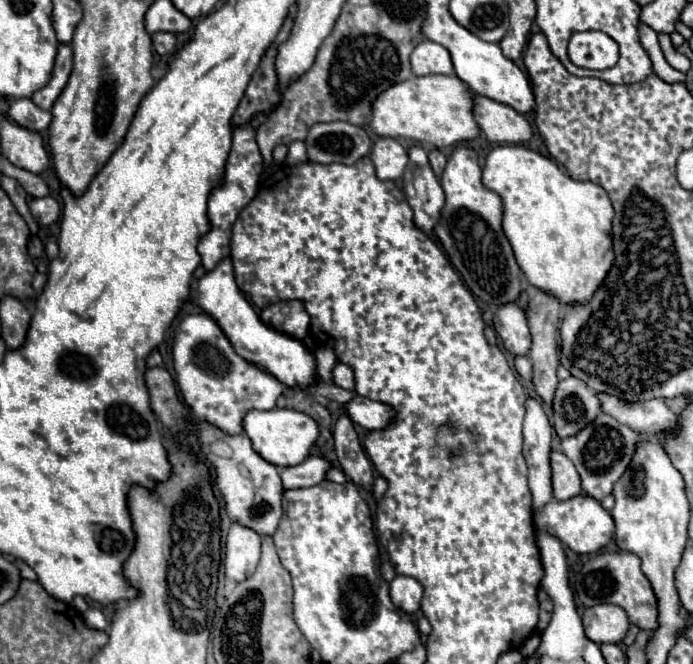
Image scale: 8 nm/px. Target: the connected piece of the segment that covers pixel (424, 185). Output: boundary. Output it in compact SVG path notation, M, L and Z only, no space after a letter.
M413 145L407 153L409 163L403 177L403 191L415 213L415 225L435 239L433 227L439 221L439 211L445 203L445 195L429 165L427 151L419 145Z

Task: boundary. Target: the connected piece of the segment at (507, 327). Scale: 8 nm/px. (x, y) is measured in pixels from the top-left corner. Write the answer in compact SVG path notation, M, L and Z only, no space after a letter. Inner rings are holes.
M509 303L499 307L493 317L493 327L503 339L503 347L511 355L523 355L523 357L529 355L529 347L531 347L529 325L519 305Z

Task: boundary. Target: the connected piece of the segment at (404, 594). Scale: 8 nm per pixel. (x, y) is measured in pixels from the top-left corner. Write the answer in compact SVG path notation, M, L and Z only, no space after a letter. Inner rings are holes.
M397 575L391 581L391 601L395 603L395 607L399 607L405 613L413 613L419 609L421 605L421 597L423 597L423 587L419 581L415 581L413 577L405 577L405 575Z

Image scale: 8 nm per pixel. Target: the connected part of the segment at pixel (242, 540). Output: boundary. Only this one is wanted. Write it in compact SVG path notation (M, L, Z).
M231 523L225 543L225 575L235 581L251 577L259 563L259 555L261 535L241 523Z

